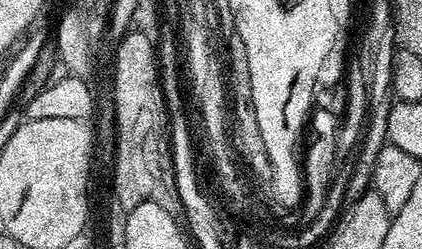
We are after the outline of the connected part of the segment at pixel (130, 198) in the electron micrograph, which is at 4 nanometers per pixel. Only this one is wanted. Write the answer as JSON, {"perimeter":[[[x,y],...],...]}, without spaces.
{"perimeter":[[[129,30],[121,37],[117,48],[117,61],[113,64],[113,108],[117,111],[115,128],[121,131],[120,164],[117,169],[117,188],[121,201],[126,205],[139,206],[143,202],[161,204],[163,210],[175,218],[175,226],[188,229],[188,218],[176,189],[176,170],[173,169],[173,150],[170,140],[169,105],[161,89],[159,75],[159,48],[145,32]]]}

